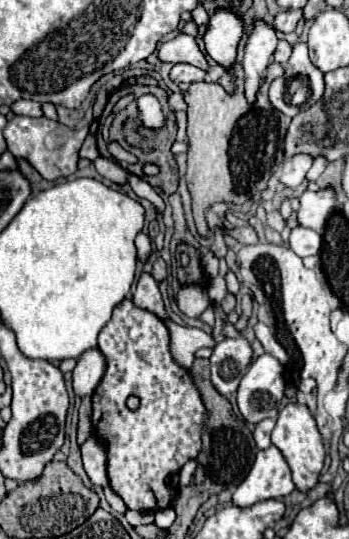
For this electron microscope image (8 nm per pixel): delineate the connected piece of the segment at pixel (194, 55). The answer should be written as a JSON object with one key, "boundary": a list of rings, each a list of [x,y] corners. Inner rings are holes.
{"boundary":[[[178,35],[172,41],[158,45],[158,59],[164,63],[190,63],[200,69],[208,69],[208,61],[204,53],[198,49],[196,39],[190,35]]]}

